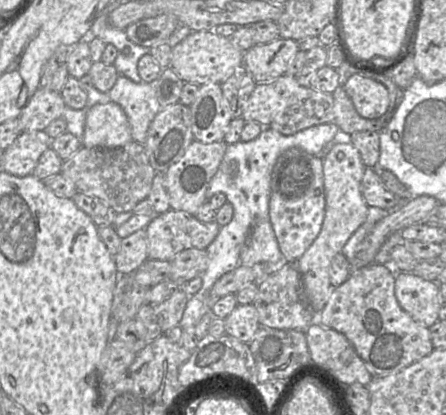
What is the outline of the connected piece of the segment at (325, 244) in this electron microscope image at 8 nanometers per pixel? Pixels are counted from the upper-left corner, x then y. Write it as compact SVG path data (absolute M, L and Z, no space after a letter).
M349 136L340 137L322 161L326 201L324 220L316 239L297 260L297 269L313 315L322 311L334 289L329 275L332 259L341 253L348 239L365 221L369 208L361 191L361 182L367 167L358 150L350 143Z

